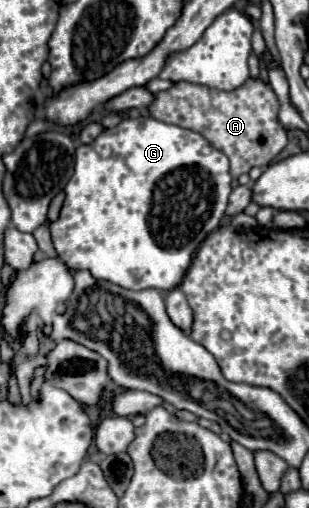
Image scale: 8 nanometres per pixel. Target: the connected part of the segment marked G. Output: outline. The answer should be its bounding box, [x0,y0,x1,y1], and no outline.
[50,118,232,290]

